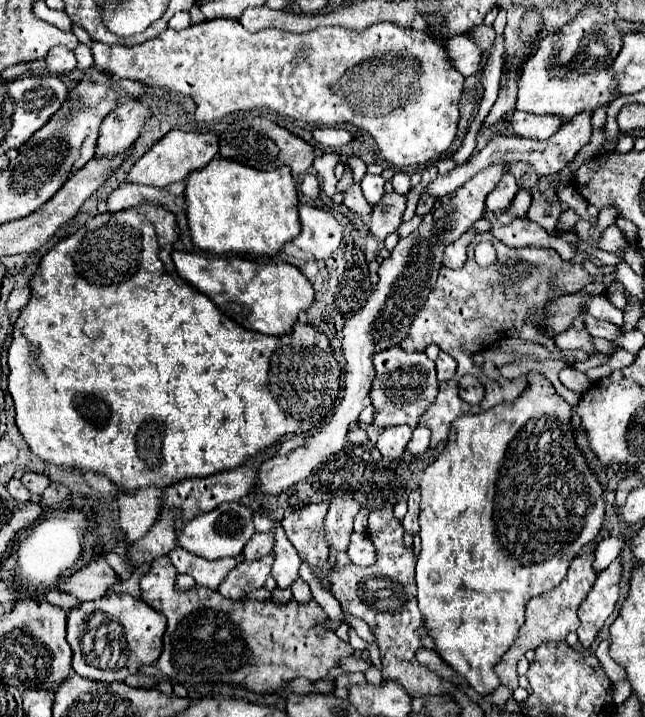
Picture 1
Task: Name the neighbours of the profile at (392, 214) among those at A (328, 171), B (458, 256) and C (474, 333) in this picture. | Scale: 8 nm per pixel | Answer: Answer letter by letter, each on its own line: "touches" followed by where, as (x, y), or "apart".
A: apart
B: apart
C: apart

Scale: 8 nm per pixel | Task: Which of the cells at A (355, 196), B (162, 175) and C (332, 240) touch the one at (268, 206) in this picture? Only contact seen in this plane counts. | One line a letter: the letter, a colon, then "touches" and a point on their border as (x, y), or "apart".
A: apart
B: touches (201, 167)
C: touches (299, 220)

